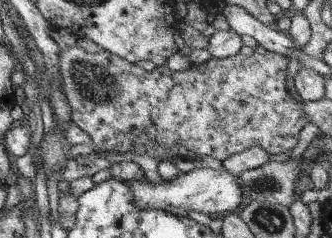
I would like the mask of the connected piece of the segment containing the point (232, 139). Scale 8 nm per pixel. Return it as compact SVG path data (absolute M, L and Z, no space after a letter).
M259 44L252 49L252 53L249 56L237 53L233 56L222 58L208 59L208 61L201 64L195 64L189 66L186 70L171 72L166 68L166 65L156 66L151 71L146 71L140 68L137 64L130 64L128 61L121 59L119 56L113 55L105 50L99 50L95 53L87 53L76 45L73 47L67 47L67 49L59 50L59 71L61 71L61 80L63 85L63 92L66 96L67 104L71 109L71 120L83 133L89 135L94 146L101 147L102 149L123 152L123 153L140 153L140 148L144 148L147 155L151 155L155 159L162 159L163 161L172 162L172 157L181 155L184 158L193 155L195 159L200 157L211 157L224 160L230 155L241 153L243 149L247 147L255 146L265 149L268 154L279 155L279 153L287 153L293 149L297 144L299 131L307 124L308 119L303 111L303 101L295 101L291 98L289 92L285 89L285 77L287 75L287 57L283 57L281 53L273 53L273 51L267 51L263 49Z

